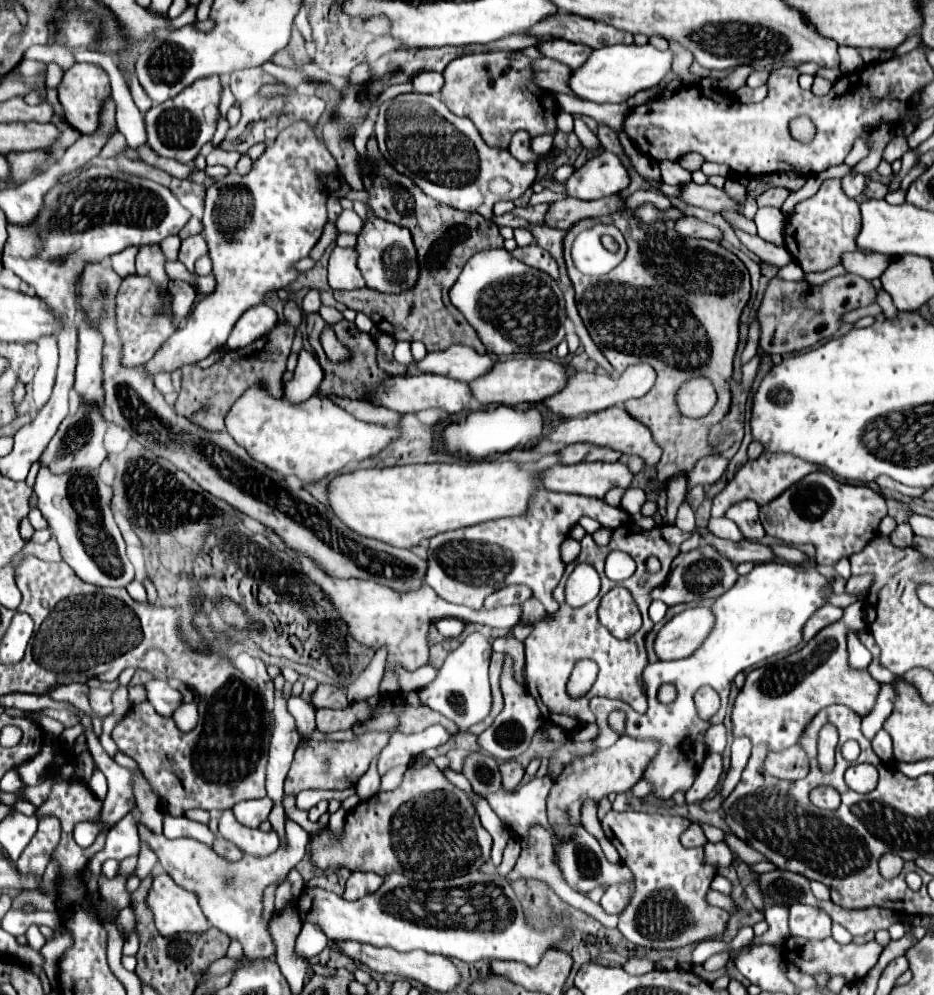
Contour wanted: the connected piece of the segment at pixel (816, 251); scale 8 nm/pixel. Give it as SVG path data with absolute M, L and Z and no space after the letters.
M837 178L825 180L815 196L799 202L785 226L785 248L805 272L821 272L841 262L841 254L859 250L855 244L861 226L859 204L849 198Z

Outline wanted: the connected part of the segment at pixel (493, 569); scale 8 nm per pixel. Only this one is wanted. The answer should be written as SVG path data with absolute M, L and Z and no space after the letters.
M537 488L529 498L527 512L521 516L499 518L431 538L427 584L443 600L463 604L473 610L481 610L483 600L489 594L509 584L525 584L531 588L533 598L537 598L547 612L555 614L559 610L559 604L555 602L551 592L559 584L565 570L559 546L581 516L591 516L609 530L629 520L627 512L623 514L621 508L609 506L605 500Z

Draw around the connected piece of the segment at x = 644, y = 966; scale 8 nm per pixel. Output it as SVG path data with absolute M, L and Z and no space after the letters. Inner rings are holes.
M631 958L623 964L623 970L627 974L635 974L635 976L641 976L641 974L647 974L653 970L653 962L651 960L645 960L645 958Z

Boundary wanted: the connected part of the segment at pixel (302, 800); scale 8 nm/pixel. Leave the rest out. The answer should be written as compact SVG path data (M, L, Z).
M303 790L297 794L297 806L303 808L303 810L309 810L313 808L317 802L321 800L331 800L331 798L337 798L339 802L343 802L345 798L349 798L355 790Z

